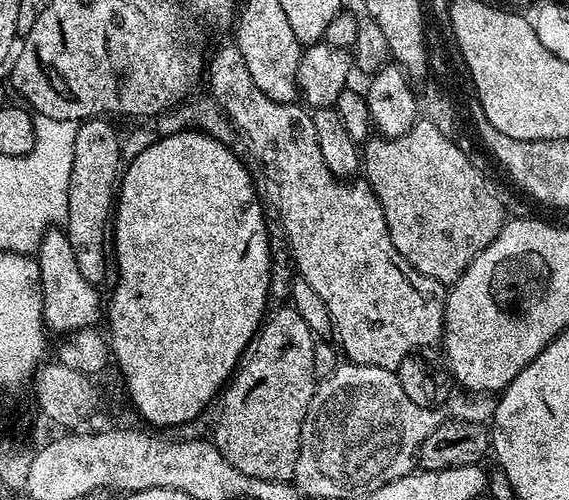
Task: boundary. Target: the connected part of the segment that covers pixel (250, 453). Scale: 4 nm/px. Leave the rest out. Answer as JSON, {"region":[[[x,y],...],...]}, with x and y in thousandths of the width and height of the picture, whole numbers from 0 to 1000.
{"region":[[[501,610],[476,630],[432,694],[429,724],[387,792],[388,824],[371,878],[420,944],[464,962],[506,966],[525,922],[533,834],[554,780],[554,672],[513,610]]]}

